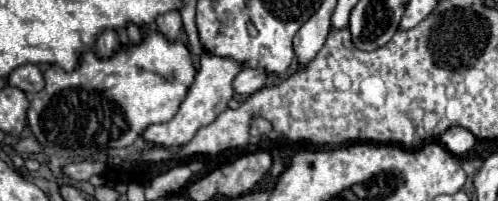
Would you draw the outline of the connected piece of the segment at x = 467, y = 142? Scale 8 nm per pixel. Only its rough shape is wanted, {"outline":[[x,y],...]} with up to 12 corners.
{"outline":[[449,128],[439,140],[455,156],[469,152],[475,136],[469,130]]}

